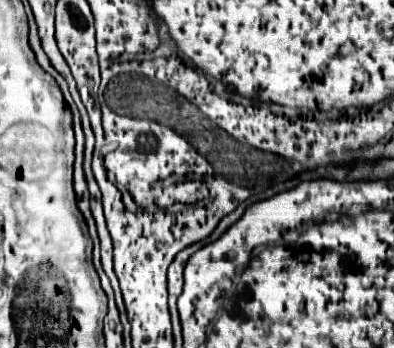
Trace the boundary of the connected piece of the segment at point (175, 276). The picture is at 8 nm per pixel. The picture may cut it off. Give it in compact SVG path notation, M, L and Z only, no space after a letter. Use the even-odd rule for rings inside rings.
M172 261L170 267L168 267L168 291L170 291L170 315L172 315L172 321L176 321L176 317L178 317L176 299L182 293L184 265L186 265L186 261Z

